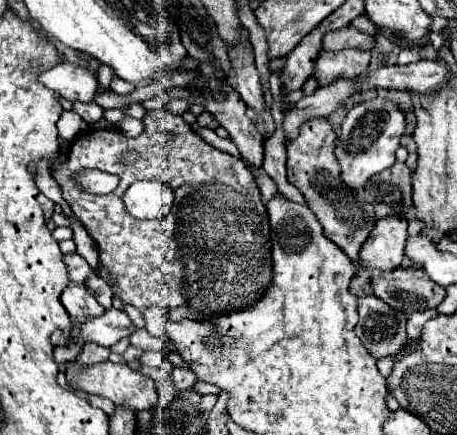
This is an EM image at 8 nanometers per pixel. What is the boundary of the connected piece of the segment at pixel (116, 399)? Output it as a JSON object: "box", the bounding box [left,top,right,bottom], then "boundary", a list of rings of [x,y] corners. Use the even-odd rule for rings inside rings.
{"box":[66,361,158,411],"boundary":[[[76,361],[66,363],[66,377],[74,385],[74,389],[86,391],[86,393],[96,393],[102,397],[108,397],[112,403],[118,403],[130,411],[138,409],[150,409],[158,401],[158,385],[154,379],[130,369],[126,363],[96,363],[96,365],[80,365]]]}

